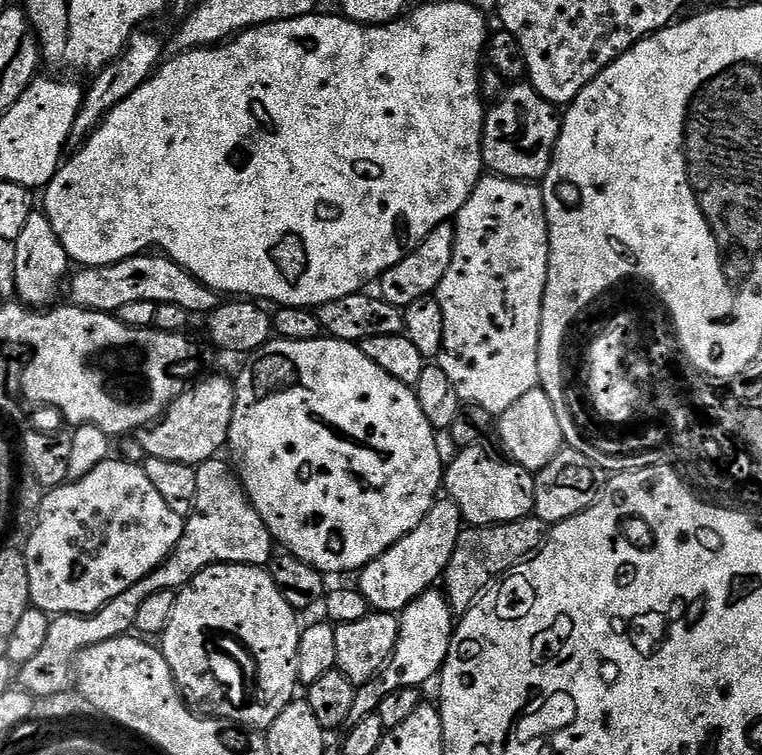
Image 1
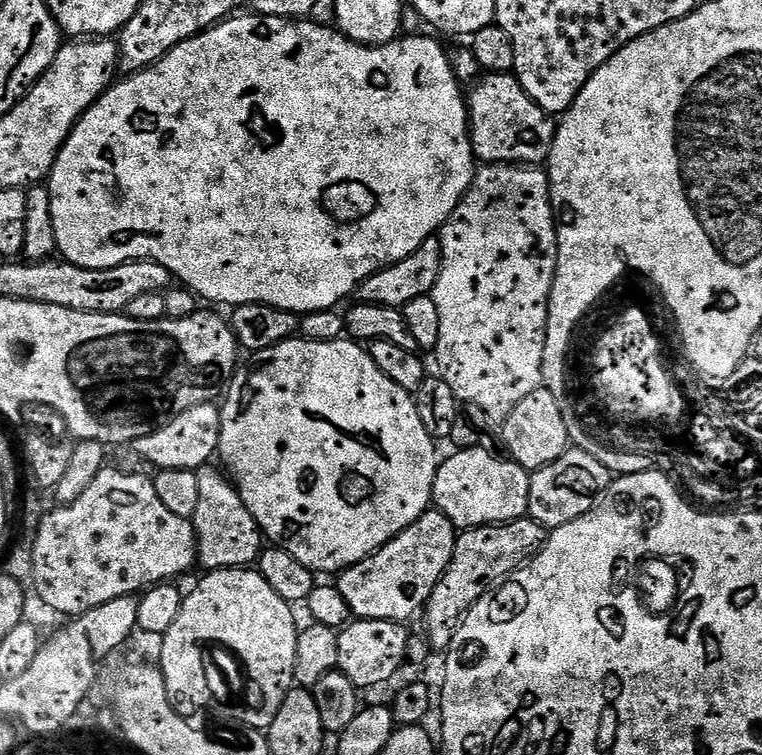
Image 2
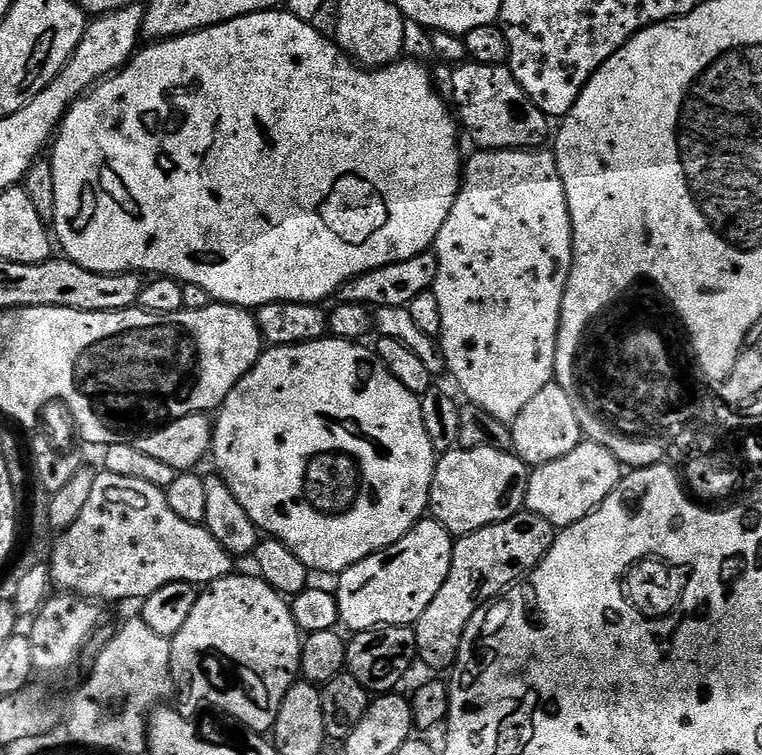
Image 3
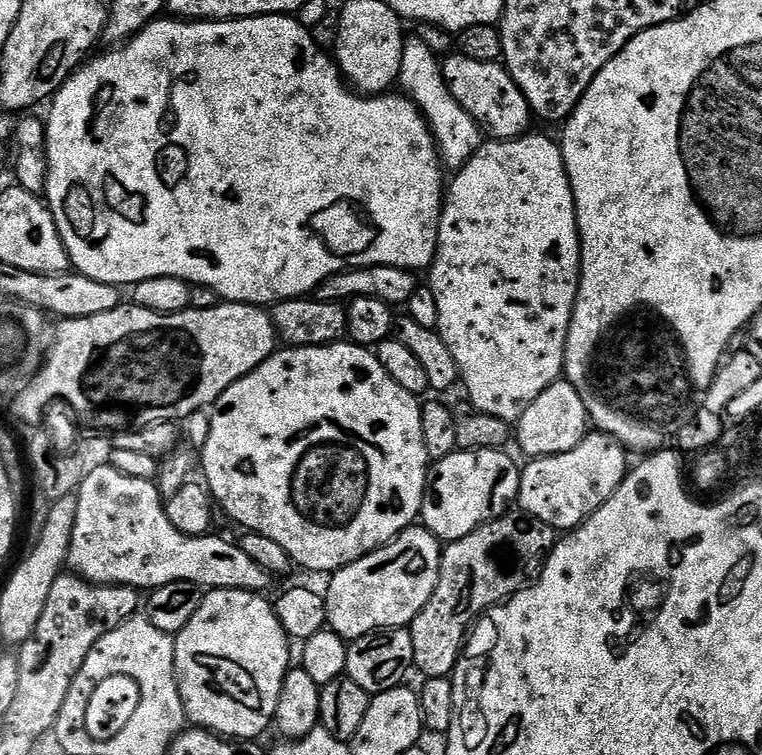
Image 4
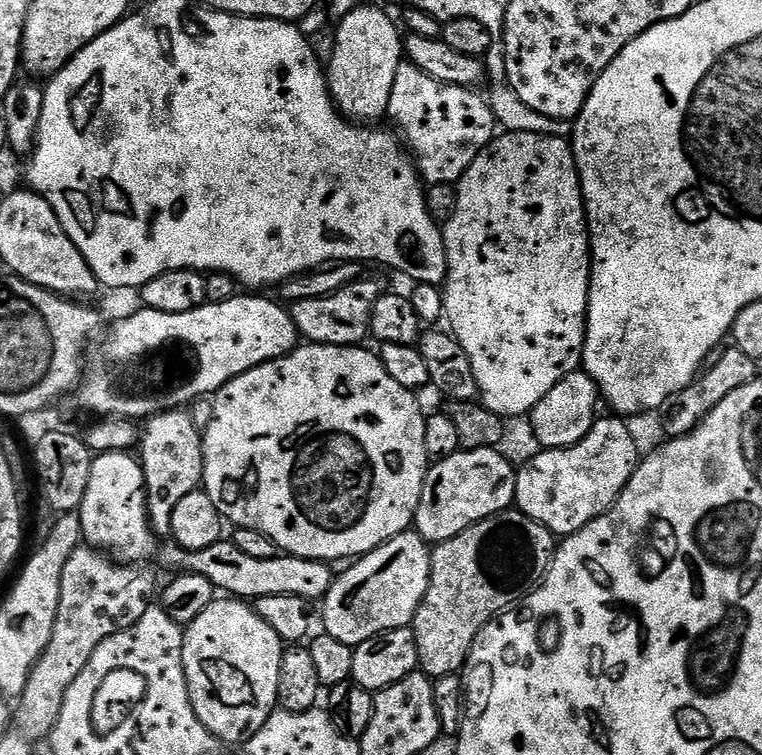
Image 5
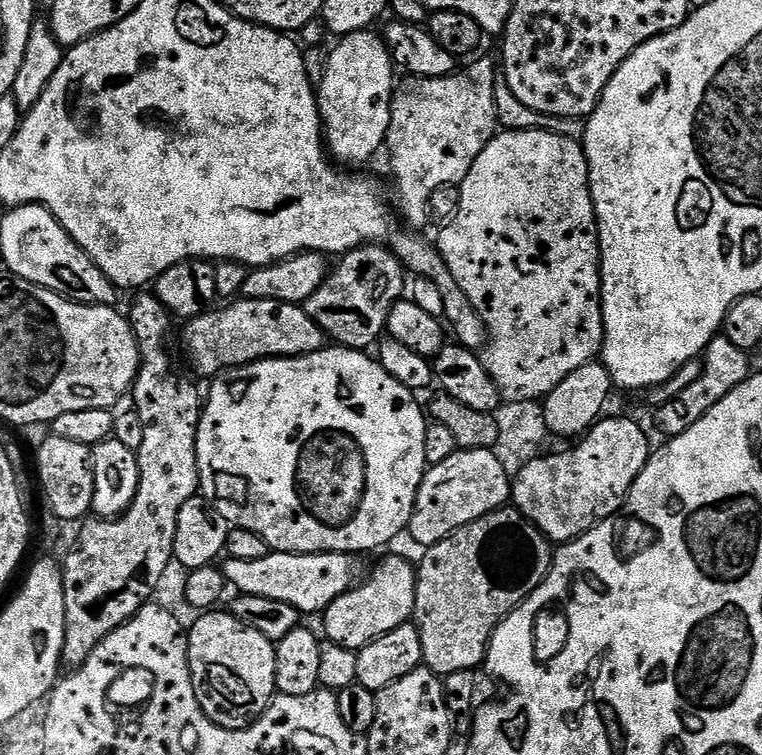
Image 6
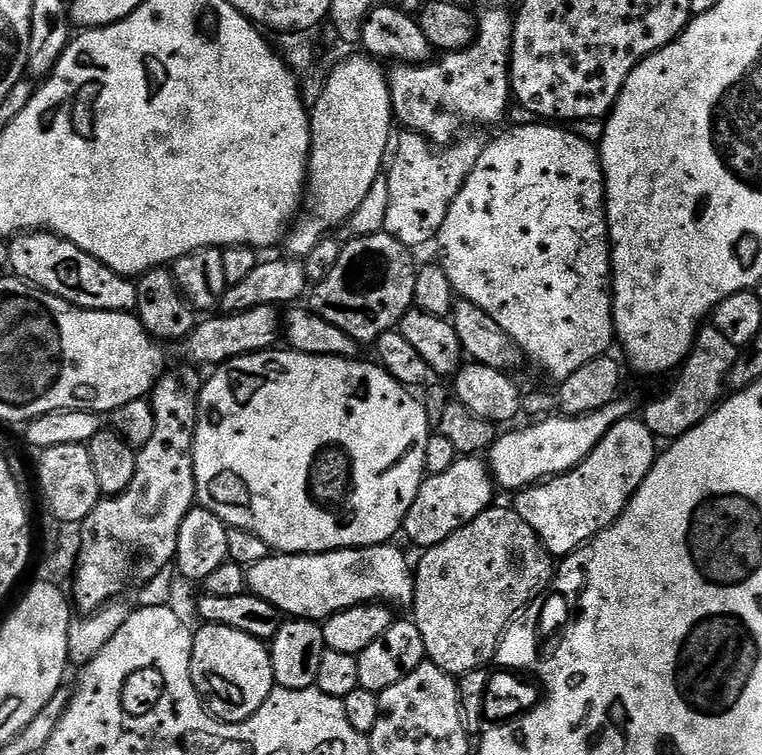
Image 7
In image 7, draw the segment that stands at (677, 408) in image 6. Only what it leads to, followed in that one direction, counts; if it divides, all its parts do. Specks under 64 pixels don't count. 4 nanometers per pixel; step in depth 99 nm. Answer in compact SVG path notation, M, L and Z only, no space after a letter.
M711 326L701 327L696 333L696 342L688 353L688 359L679 369L680 377L673 382L672 389L665 396L643 405L642 419L645 426L664 442L677 440L679 436L694 430L694 426L704 421L713 408L721 403L737 351L734 342L722 335L722 330Z

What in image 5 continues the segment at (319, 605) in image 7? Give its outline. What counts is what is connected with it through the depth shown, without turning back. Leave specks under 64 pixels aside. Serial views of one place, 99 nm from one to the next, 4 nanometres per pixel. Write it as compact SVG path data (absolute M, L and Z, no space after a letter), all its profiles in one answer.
M230 542L206 546L206 550L197 552L185 552L175 546L169 548L168 560L176 570L202 574L202 578L210 578L213 589L220 591L221 588L224 591L221 593L248 602L255 602L266 594L294 594L309 602L319 601L328 593L334 579L334 572L323 560L303 560L287 554L278 554L274 558L249 558Z

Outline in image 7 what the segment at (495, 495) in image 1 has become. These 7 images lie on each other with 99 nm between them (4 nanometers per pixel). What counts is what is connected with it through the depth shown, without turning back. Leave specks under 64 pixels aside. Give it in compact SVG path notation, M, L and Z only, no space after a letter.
M476 456L456 459L450 470L442 470L442 474L434 474L425 479L424 485L418 490L418 498L414 498L414 506L410 506L404 519L403 535L408 535L420 550L438 546L443 540L450 538L450 534L474 522L478 514L493 507L492 488L494 489L493 475L483 459Z

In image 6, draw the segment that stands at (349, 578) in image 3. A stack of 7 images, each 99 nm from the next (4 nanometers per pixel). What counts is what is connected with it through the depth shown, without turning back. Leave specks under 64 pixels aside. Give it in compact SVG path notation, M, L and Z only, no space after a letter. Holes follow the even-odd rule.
M388 556L363 582L342 594L322 613L323 635L338 646L359 650L382 634L390 634L398 626L409 623L416 610L417 569L400 556ZM365 583L365 584L364 584ZM328 635L328 636L326 636Z

